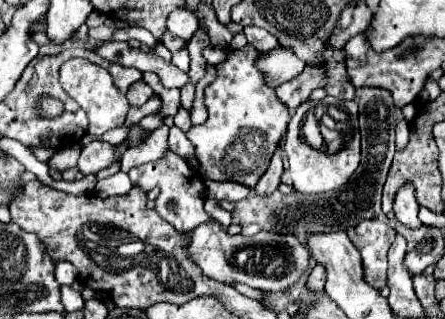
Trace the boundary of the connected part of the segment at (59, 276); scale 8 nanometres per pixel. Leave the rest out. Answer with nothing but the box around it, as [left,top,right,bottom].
[56,260,78,284]

